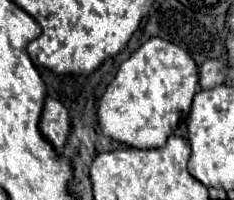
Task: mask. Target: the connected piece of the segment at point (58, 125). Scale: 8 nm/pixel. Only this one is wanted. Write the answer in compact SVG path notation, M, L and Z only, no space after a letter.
M47 97L41 117L41 133L51 141L51 145L61 151L69 135L69 111L57 99Z

